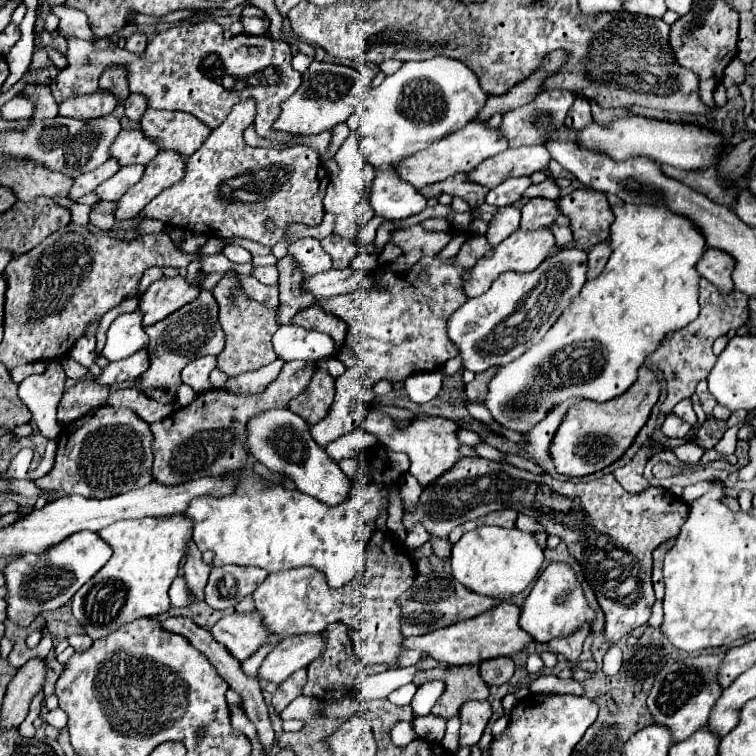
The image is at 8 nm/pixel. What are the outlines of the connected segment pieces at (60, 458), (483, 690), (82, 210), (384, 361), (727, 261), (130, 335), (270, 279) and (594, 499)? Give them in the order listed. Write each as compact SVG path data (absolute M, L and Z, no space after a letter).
M100 406L96 410L90 410L84 418L68 424L62 428L58 436L58 450L56 450L56 462L54 468L36 480L36 486L50 490L58 496L68 496L68 494L80 494L84 498L110 498L118 496L136 488L146 486L152 482L152 434L150 434L150 424L146 424L142 418L136 418L130 414L130 410L124 408L110 408L110 406Z
M478 666L432 668L432 670L416 672L416 676L438 676L446 684L444 694L432 706L432 714L442 716L446 720L456 716L464 702L488 698L488 686L480 676Z
M54 196L52 199L57 204L60 204L60 206L67 206L70 208L73 223L81 226L87 226L89 224L90 206L76 203L69 198L60 198L60 196Z
M420 224L404 228L404 230L396 230L392 234L392 242L402 248L402 254L394 262L386 262L374 272L376 280L374 280L372 288L362 288L362 290L354 290L354 292L348 292L342 296L334 296L320 304L320 308L326 314L332 314L332 316L344 320L348 326L344 346L338 352L338 360L346 366L346 372L336 380L334 406L330 408L330 412L324 420L320 420L316 426L312 426L312 438L320 446L328 446L336 438L360 428L362 418L374 400L372 388L376 382L380 382L380 380L388 380L392 384L404 382L410 374L426 372L426 370L428 372L440 370L446 360L456 356L456 346L452 346L450 338L446 336L446 322L466 302L466 298L462 294L462 272L466 268L472 268L474 262L480 260L480 256L486 254L492 246L488 244L486 236L470 236L462 244L460 252L454 258L440 260L438 254L446 248L446 244L450 240L452 240L450 230L430 232L430 230L424 230Z
M706 250L696 264L696 270L702 278L712 282L716 288L720 288L724 292L732 290L730 274L734 270L734 262L728 254L720 252L720 250Z
M136 310L132 314L122 314L108 328L108 338L106 338L102 355L108 362L124 360L136 354L138 350L142 350L146 342L148 342L148 336L140 326L140 312Z
M254 266L252 276L256 280L260 280L262 284L270 284L270 286L278 284L278 270L276 270L276 266Z
M462 458L448 474L440 476L432 486L422 490L420 506L412 514L404 514L404 526L412 528L416 522L424 524L426 530L438 538L448 538L448 534L474 518L486 516L494 510L512 508L516 512L522 512L526 516L536 518L548 534L560 536L568 550L576 556L576 560L582 564L586 572L586 580L592 586L598 604L602 606L606 614L606 640L618 642L622 636L630 634L634 628L644 626L650 618L650 608L654 604L654 588L652 588L652 552L670 536L676 536L680 532L680 526L686 522L688 506L672 496L664 488L648 488L642 494L628 494L624 488L616 482L612 474L606 474L602 478L574 484L570 480L558 480L548 474L536 476L530 472L524 472L520 468L514 468L510 464L496 464L484 458Z

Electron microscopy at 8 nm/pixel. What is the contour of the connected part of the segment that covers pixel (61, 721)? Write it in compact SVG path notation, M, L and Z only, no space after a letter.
M56 708L56 710L52 710L52 712L48 712L44 720L46 720L46 724L50 724L50 726L54 726L54 728L58 728L58 730L62 730L62 728L66 726L66 722L68 722L68 716L64 714L64 710L60 710L60 708Z

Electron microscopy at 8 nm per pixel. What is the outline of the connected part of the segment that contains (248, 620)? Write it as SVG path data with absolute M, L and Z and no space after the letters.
M256 610L250 614L230 614L220 618L214 628L210 628L210 634L240 662L264 642L264 630L260 630Z

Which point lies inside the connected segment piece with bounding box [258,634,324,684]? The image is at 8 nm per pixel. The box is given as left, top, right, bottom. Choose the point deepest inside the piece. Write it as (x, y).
(297, 652)

